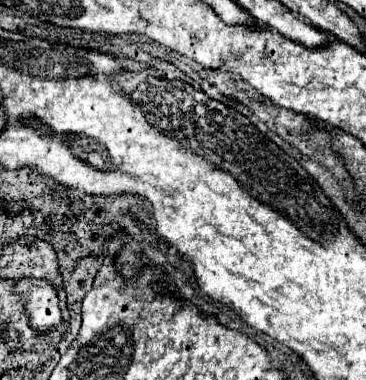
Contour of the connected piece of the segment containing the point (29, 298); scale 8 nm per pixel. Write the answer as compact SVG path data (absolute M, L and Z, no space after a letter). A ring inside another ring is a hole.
M21 279L17 291L27 303L27 311L35 329L43 333L45 329L61 323L55 289L45 279Z

